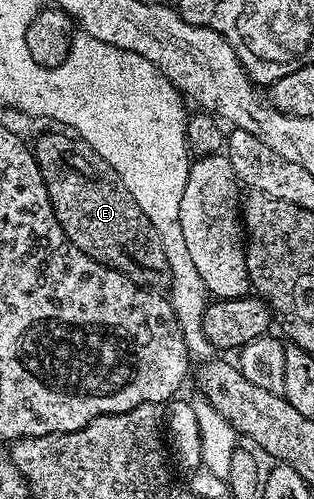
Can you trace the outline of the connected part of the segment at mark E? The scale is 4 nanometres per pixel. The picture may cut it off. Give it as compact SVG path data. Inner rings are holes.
M61 133L65 135L41 135L37 139L37 147L32 148L32 153L37 159L37 164L39 165L39 169L41 170L41 176L43 177L43 181L47 185L47 193L51 197L51 205L53 206L53 212L55 213L55 217L59 221L59 225L65 230L67 233L67 237L72 243L76 245L83 253L87 253L87 257L91 257L95 261L99 261L100 263L104 263L107 267L113 267L119 273L123 273L127 276L127 278L132 283L137 283L140 287L146 289L161 289L166 286L167 283L167 268L165 265L165 254L163 253L163 249L158 244L156 235L153 234L153 227L144 221L138 221L138 223L133 223L133 215L135 217L141 215L141 210L139 209L139 205L135 205L135 201L131 197L131 193L127 193L127 189L125 186L121 184L121 182L117 179L117 174L113 172L112 169L107 165L107 161L103 161L103 157L99 157L89 146L85 143L82 143L80 139L74 137L69 133Z

